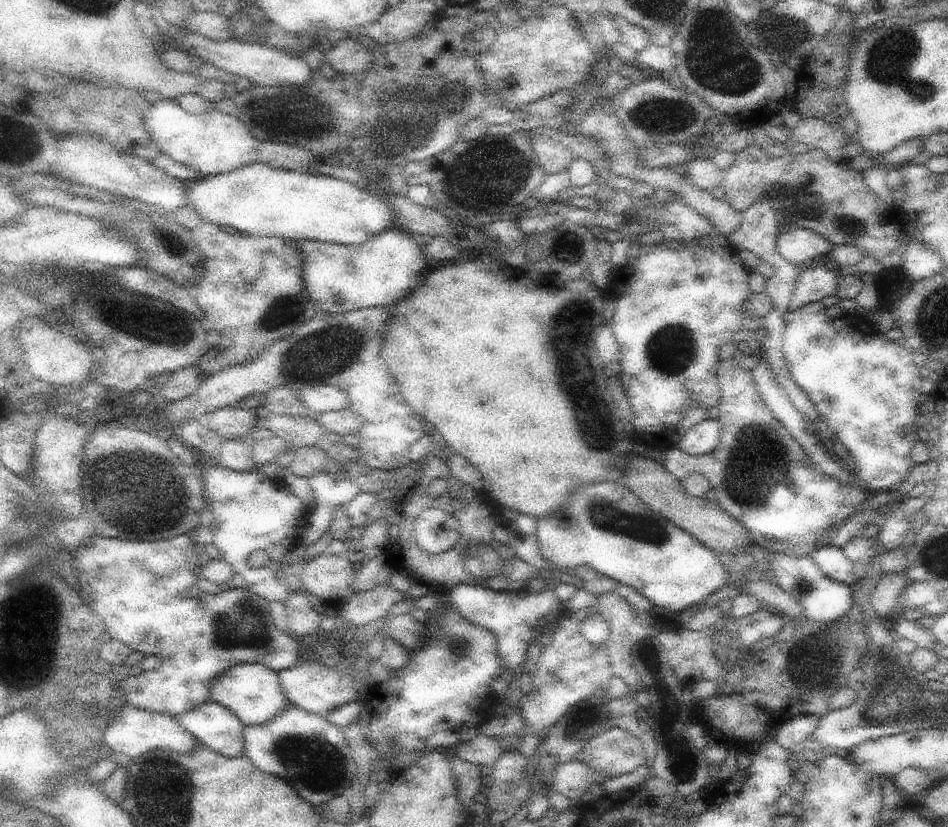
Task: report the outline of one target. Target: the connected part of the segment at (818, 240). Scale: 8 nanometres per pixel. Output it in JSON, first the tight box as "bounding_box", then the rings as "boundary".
{"bounding_box":[776,227,832,265],"boundary":[[[804,227],[789,229],[786,233],[779,234],[776,239],[776,250],[793,265],[830,254],[832,249],[832,243]]]}

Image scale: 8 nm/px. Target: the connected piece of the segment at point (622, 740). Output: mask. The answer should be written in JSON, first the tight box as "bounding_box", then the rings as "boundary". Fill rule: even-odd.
{"bounding_box":[575,727,646,777],"boundary":[[[611,727],[594,735],[575,760],[611,777],[636,770],[645,764],[646,756],[644,745],[632,731]]]}

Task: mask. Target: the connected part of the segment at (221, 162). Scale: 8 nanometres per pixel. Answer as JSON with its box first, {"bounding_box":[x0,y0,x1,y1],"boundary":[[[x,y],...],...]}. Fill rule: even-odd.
{"bounding_box":[144,98,261,176],"boundary":[[[162,98],[144,114],[144,124],[161,152],[204,176],[222,174],[260,162],[258,149],[261,141],[252,134],[248,125],[238,116],[227,115],[216,108],[197,115],[184,111],[176,99]]]}

